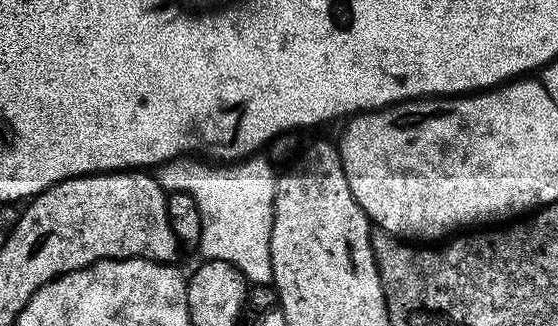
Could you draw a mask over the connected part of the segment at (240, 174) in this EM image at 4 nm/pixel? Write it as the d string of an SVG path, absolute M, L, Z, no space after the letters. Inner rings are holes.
M255 154L237 162L207 162L202 158L168 160L156 172L158 185L167 193L187 192L200 206L202 233L197 251L207 260L223 260L236 266L251 285L272 281L272 222L278 176L274 168Z

